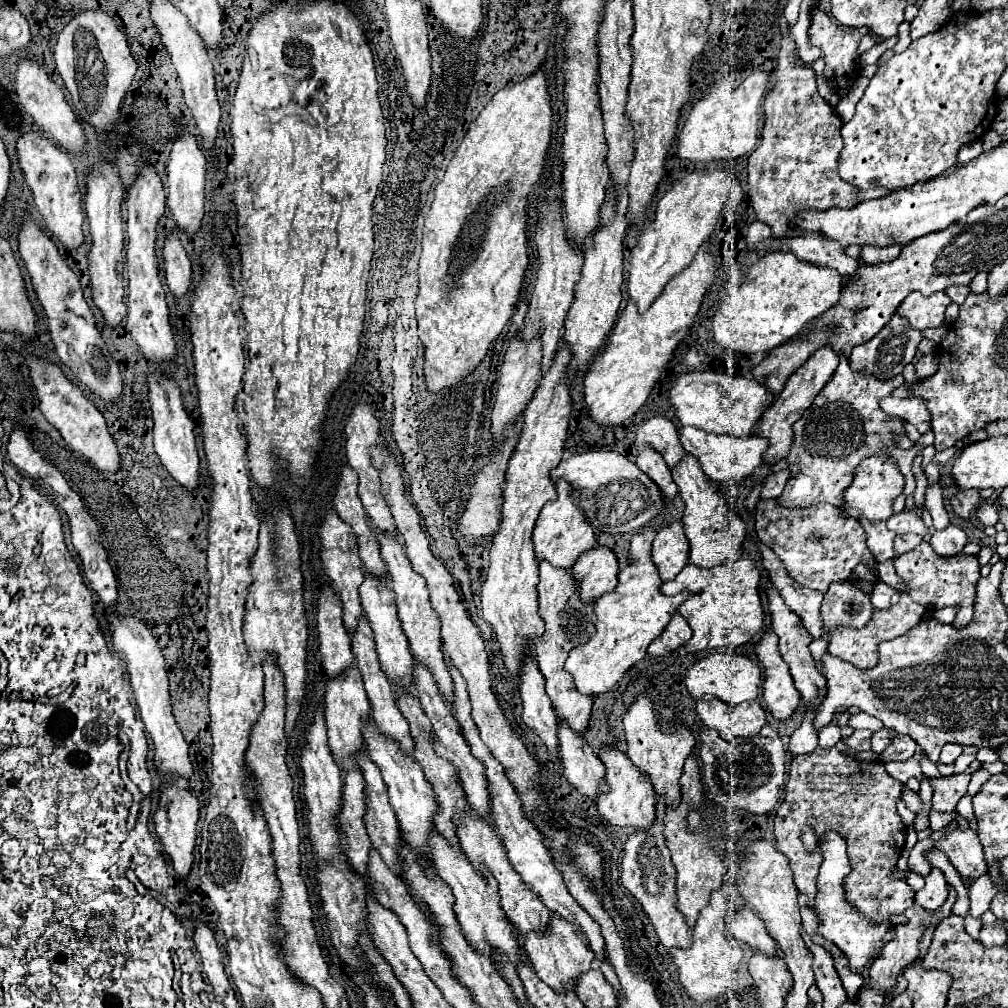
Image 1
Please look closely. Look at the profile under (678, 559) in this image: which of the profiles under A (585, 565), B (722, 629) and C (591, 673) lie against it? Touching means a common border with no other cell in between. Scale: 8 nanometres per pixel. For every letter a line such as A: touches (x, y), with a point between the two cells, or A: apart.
A: apart
B: touches (678, 573)
C: touches (652, 559)

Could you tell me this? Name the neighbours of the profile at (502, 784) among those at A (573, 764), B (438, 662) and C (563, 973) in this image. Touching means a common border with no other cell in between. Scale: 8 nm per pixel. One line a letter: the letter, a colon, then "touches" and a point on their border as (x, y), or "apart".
A: apart
B: touches (452, 680)
C: touches (584, 936)

